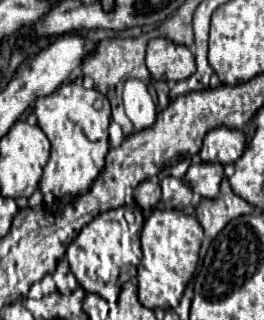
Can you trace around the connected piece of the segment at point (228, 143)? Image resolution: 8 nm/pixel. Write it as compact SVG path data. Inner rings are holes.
M220 126L206 134L200 150L200 160L204 164L234 164L244 152L244 146L246 138L238 130L228 130L226 126Z

